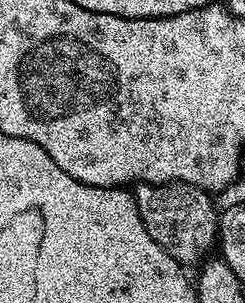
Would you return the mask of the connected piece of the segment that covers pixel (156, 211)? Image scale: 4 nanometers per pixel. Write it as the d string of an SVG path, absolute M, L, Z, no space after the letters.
M136 183L133 194L141 221L145 229L149 229L149 237L153 237L153 241L157 241L157 245L161 245L179 264L202 264L216 250L219 211L208 192L188 183Z

